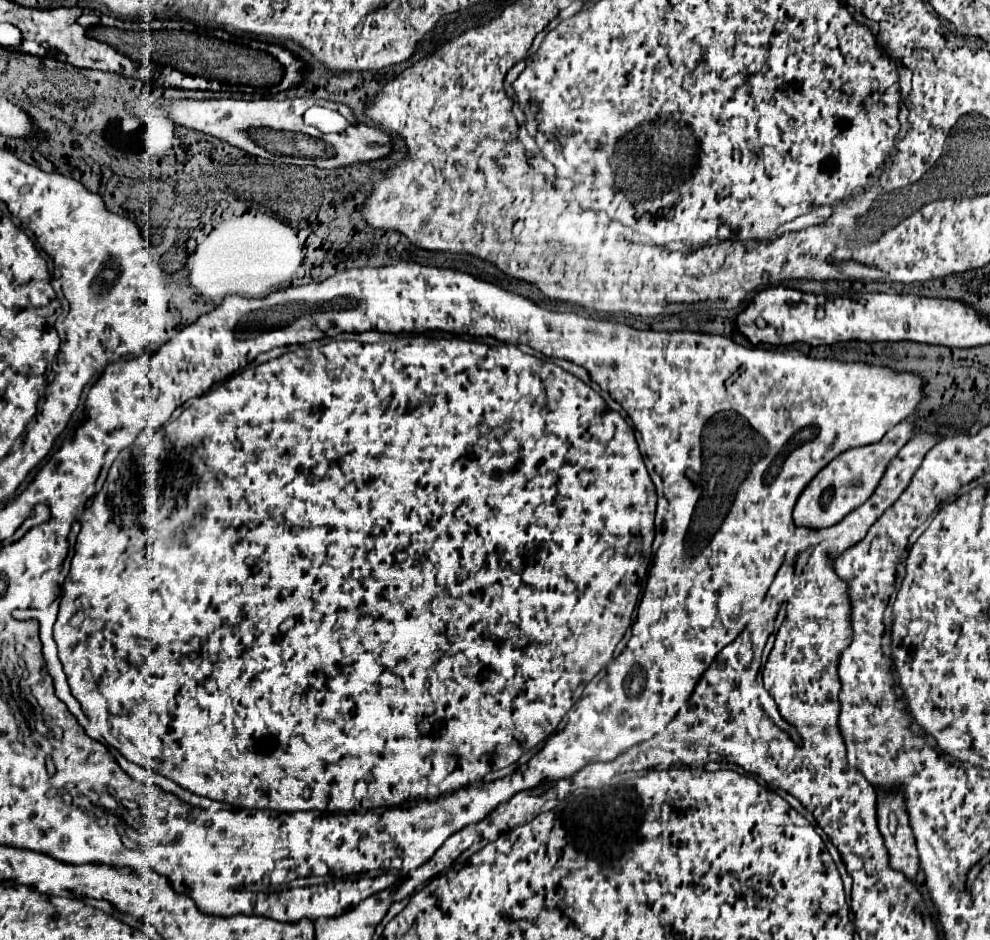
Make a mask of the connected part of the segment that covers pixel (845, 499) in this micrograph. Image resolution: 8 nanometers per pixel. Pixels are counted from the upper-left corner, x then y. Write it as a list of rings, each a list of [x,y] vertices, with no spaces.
[[[910,417],[910,421],[902,421],[902,425],[890,429],[890,433],[886,433],[878,443],[872,443],[866,447],[856,447],[852,451],[838,455],[834,461],[830,461],[802,491],[802,495],[794,507],[794,513],[792,513],[794,525],[808,527],[814,531],[826,529],[826,527],[842,521],[856,507],[860,507],[874,493],[890,459],[896,457],[898,449],[902,449],[902,445],[906,445],[906,441],[912,437],[912,429],[914,429],[914,423]]]

